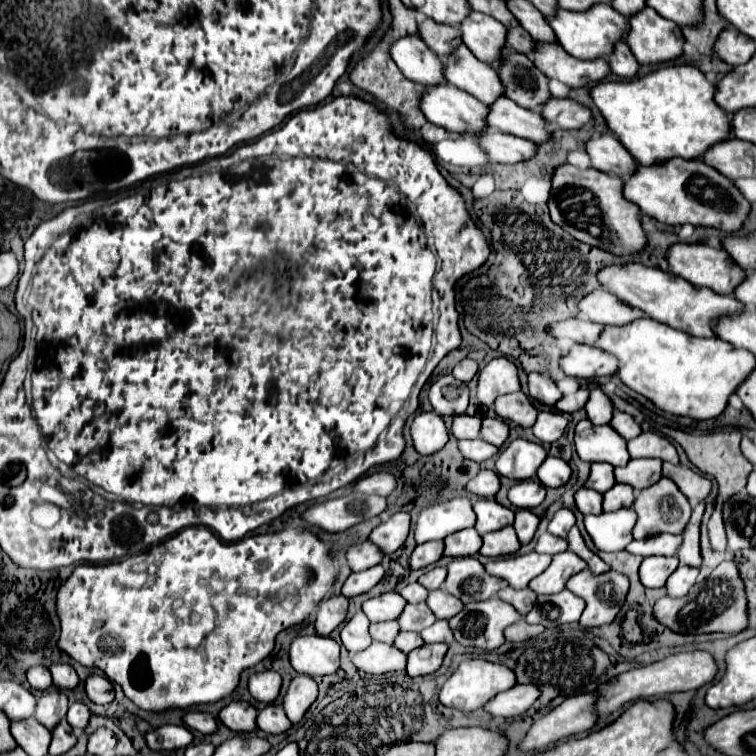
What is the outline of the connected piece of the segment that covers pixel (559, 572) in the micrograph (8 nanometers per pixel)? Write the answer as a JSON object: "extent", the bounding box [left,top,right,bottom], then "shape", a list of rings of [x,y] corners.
{"extent":[530,550,586,594],"shape":[[[570,550],[554,554],[552,564],[530,582],[530,588],[536,594],[556,594],[566,588],[566,582],[570,576],[578,574],[584,568],[586,568],[586,562]]]}

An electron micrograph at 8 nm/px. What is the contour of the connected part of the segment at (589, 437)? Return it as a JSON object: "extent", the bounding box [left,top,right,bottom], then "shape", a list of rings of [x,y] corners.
{"extent":[574,418,630,466],"shape":[[[588,418],[576,424],[574,446],[584,462],[608,462],[612,466],[624,466],[630,460],[626,440],[608,424],[594,426]]]}

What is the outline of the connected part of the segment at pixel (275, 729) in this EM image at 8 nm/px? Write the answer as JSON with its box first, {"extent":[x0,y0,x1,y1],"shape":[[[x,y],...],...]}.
{"extent":[256,704,292,734],"shape":[[[268,704],[262,710],[258,710],[256,726],[266,734],[280,734],[280,732],[286,732],[292,724],[284,716],[284,710],[278,704]]]}

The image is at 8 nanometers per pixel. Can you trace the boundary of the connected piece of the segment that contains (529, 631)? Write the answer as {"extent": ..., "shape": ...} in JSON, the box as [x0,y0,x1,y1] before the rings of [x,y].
{"extent":[504,618,544,642],"shape":[[[520,618],[518,622],[514,622],[512,626],[508,626],[508,628],[504,630],[504,636],[506,636],[506,640],[510,640],[510,642],[518,642],[518,640],[528,640],[528,638],[532,638],[532,636],[538,636],[540,632],[544,632],[544,626],[540,626],[540,624],[532,626],[532,624],[528,624],[524,618]]]}

